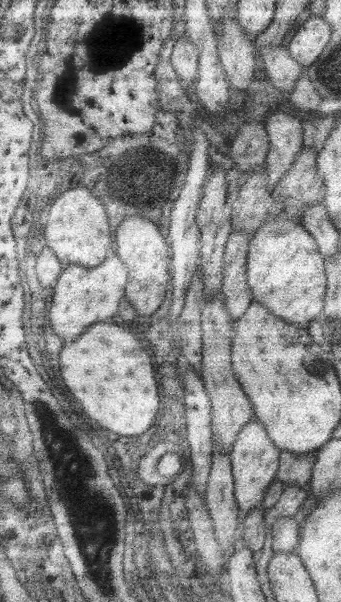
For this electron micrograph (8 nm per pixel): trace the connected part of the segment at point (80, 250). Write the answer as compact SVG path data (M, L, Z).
M81 186L59 194L51 202L47 224L43 228L43 238L47 242L47 248L59 258L63 266L77 264L83 268L93 268L107 256L107 252L111 254L111 236L103 210L105 206L95 198L95 194Z

